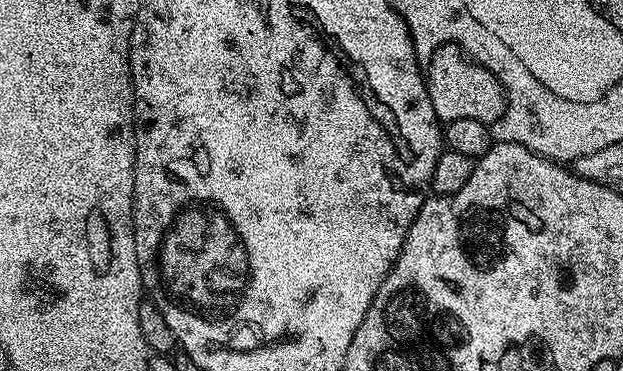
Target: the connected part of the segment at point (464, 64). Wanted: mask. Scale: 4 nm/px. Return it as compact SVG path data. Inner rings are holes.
M444 44L425 66L426 88L438 121L474 119L492 126L506 112L506 92L489 70L469 59L456 44Z

